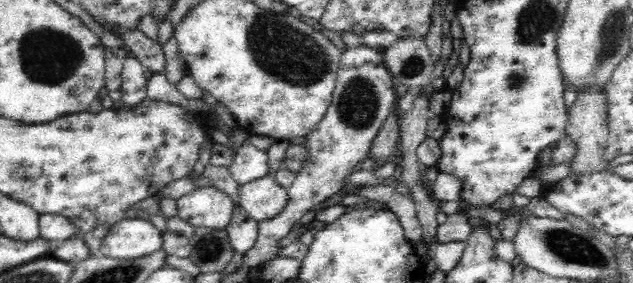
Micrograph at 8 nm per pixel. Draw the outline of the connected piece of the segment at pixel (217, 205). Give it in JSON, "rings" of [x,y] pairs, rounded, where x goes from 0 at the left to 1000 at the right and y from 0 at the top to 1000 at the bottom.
{"rings":[[[338,657],[294,686],[280,717],[280,760],[306,802],[357,816],[371,753],[365,700]]]}

